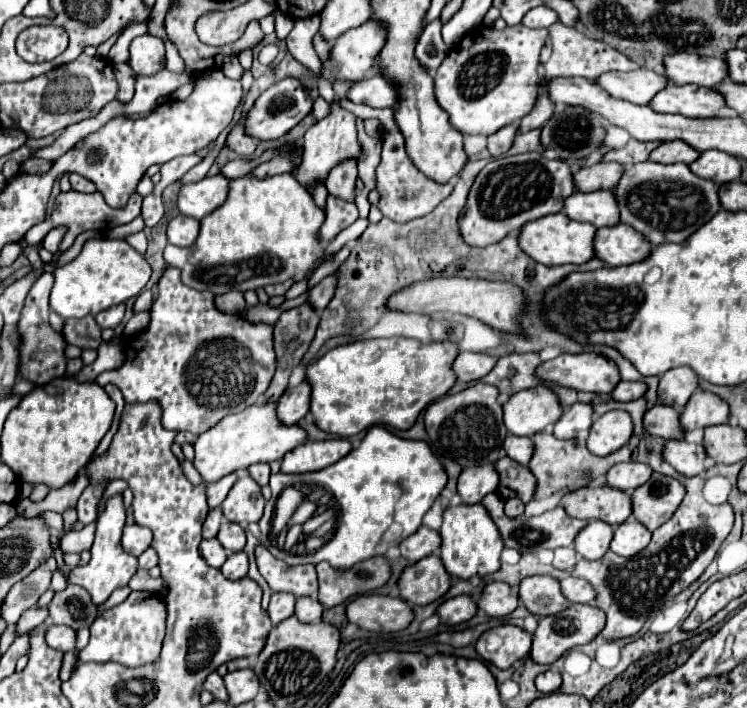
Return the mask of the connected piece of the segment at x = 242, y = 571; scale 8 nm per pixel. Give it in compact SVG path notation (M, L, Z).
M234 552L228 556L224 566L220 568L228 580L238 580L248 574L248 556L244 552Z

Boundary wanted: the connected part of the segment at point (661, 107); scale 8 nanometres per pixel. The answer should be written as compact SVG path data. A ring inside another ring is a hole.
M670 84L666 86L666 90L660 90L654 96L654 102L650 102L650 106L658 112L682 114L688 118L720 118L726 100L714 88L694 84Z

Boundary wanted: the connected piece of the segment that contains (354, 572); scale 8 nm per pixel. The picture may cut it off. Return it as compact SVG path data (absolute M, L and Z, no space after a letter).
M372 556L356 562L348 570L338 570L328 562L320 562L316 564L316 574L320 582L318 600L322 606L332 608L352 596L364 596L382 588L390 580L392 570L386 556Z

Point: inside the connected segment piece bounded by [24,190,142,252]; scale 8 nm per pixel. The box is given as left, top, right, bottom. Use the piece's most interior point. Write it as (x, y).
(76, 212)

